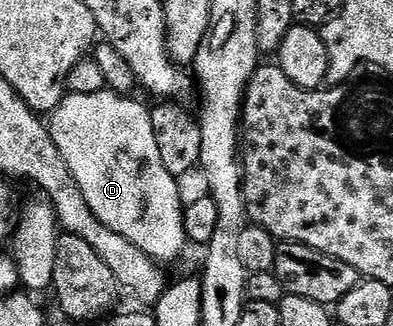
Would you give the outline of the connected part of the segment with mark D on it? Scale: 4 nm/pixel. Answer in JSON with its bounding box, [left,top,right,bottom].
[47,88,188,264]

